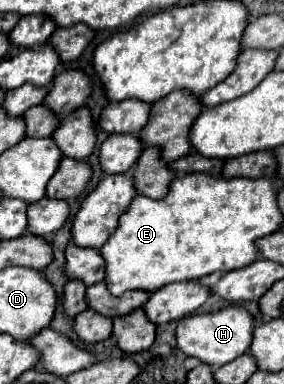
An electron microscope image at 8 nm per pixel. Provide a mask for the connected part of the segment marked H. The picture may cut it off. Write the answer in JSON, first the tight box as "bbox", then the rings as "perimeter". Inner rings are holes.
{"bbox":[176,306,252,366],"perimeter":[[[230,306],[212,314],[192,314],[182,320],[178,320],[176,328],[176,346],[182,350],[186,356],[198,358],[202,364],[208,366],[224,366],[244,352],[248,352],[250,342],[252,342],[252,316],[240,308],[240,306]]]}

